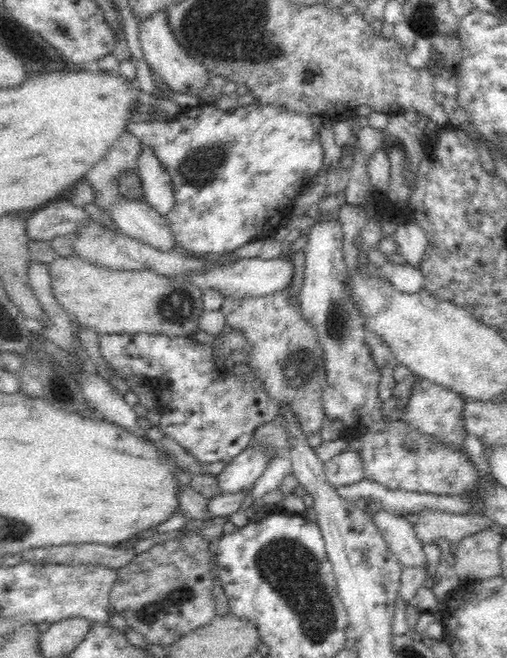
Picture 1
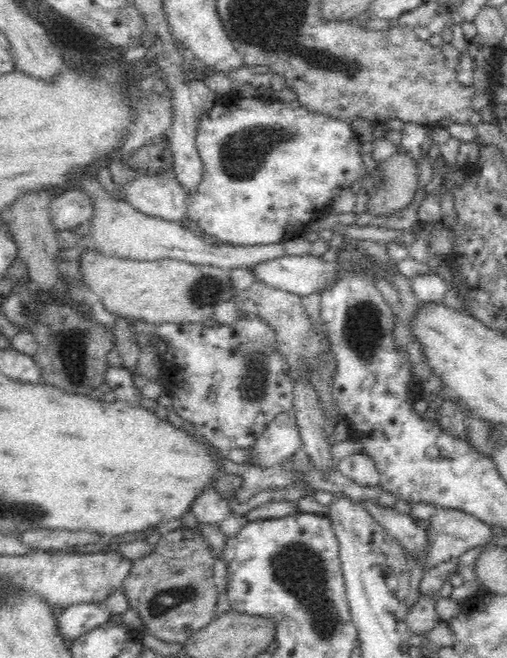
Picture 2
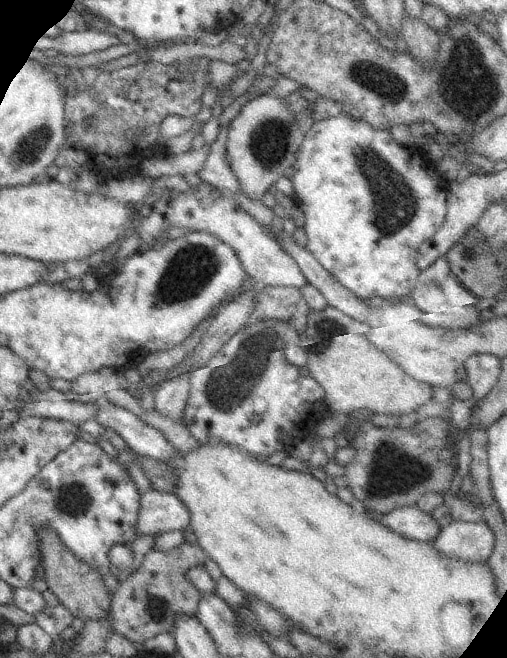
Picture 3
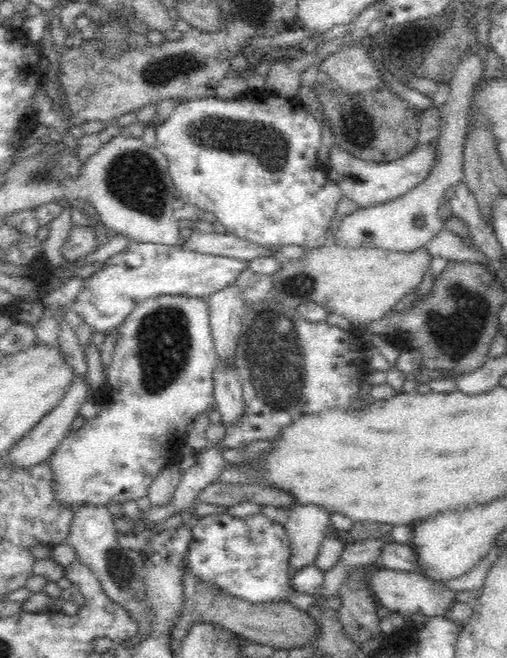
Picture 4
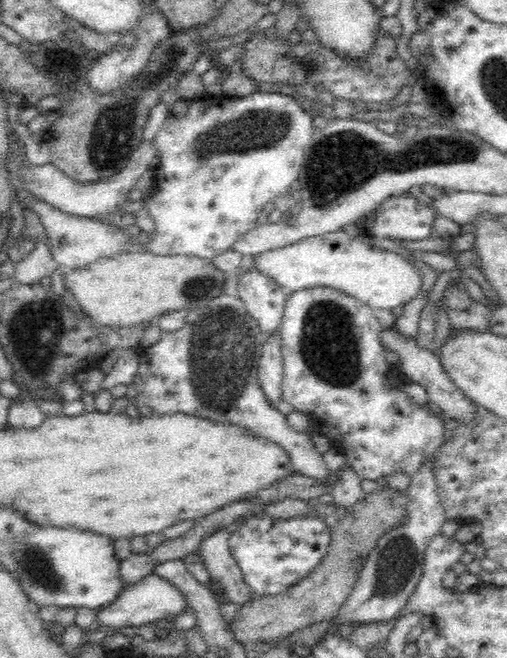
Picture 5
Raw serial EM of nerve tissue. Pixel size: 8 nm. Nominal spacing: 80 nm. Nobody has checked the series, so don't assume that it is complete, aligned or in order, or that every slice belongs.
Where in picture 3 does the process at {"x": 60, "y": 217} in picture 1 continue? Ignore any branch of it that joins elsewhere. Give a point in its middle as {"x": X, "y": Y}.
{"x": 482, "y": 369}

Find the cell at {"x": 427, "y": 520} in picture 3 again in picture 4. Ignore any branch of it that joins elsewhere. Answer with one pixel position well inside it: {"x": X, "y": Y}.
{"x": 487, "y": 378}

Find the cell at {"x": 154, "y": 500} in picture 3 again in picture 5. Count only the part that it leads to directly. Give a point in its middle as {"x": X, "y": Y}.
{"x": 215, "y": 551}

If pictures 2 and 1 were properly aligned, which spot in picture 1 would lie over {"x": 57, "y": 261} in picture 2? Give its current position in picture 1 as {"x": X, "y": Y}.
{"x": 33, "y": 274}

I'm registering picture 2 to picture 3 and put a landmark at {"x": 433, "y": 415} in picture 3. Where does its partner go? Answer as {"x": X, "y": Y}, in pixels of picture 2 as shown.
{"x": 75, "y": 275}

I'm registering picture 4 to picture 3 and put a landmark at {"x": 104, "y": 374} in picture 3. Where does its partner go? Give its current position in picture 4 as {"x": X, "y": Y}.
{"x": 166, "y": 468}

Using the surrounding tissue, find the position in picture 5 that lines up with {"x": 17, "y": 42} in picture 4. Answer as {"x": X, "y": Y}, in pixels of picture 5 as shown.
{"x": 439, "y": 17}

